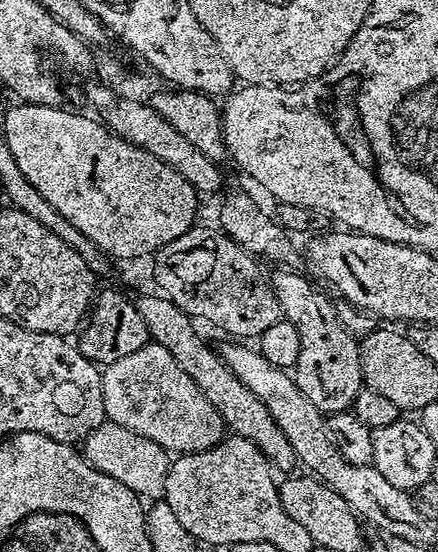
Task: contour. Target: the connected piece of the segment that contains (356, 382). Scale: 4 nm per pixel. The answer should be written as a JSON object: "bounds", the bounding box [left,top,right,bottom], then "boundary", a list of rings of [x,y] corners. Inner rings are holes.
{"bounds":[271,267,363,415],"boundary":[[[277,267],[271,273],[271,284],[275,299],[279,299],[281,316],[286,321],[290,321],[299,331],[299,359],[295,366],[295,380],[299,391],[319,407],[321,413],[332,415],[335,413],[344,413],[354,408],[363,388],[361,380],[361,347],[358,338],[345,329],[343,323],[337,317],[337,306],[333,301],[329,302],[329,297],[325,293],[320,293],[307,278],[305,273],[296,269]]]}

